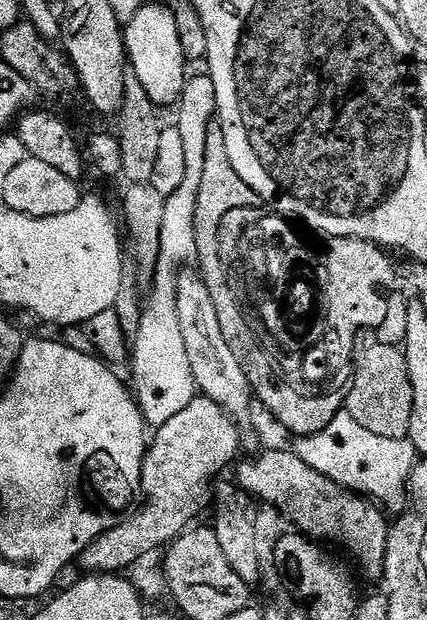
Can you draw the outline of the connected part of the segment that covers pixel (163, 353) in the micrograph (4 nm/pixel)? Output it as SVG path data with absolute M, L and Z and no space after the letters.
M202 72L203 74L195 74L186 79L183 83L183 96L177 103L179 109L179 146L183 149L183 179L179 182L179 187L172 194L166 195L167 203L165 204L165 216L161 219L161 244L159 245L159 256L153 263L155 269L155 283L151 286L151 307L147 306L143 311L141 320L139 321L139 331L133 335L133 345L129 350L129 371L135 377L135 386L133 385L133 397L139 403L139 411L143 413L143 421L148 427L158 428L169 424L169 420L173 420L173 416L177 416L177 412L189 408L189 404L197 397L197 387L193 380L193 368L189 368L189 356L185 352L185 339L181 337L181 320L177 320L177 280L179 279L179 271L184 269L188 264L196 261L195 253L197 252L197 236L193 228L193 216L197 212L197 192L201 188L201 172L205 172L205 136L209 132L209 124L216 117L217 111L217 88L213 88L213 80L210 73Z

